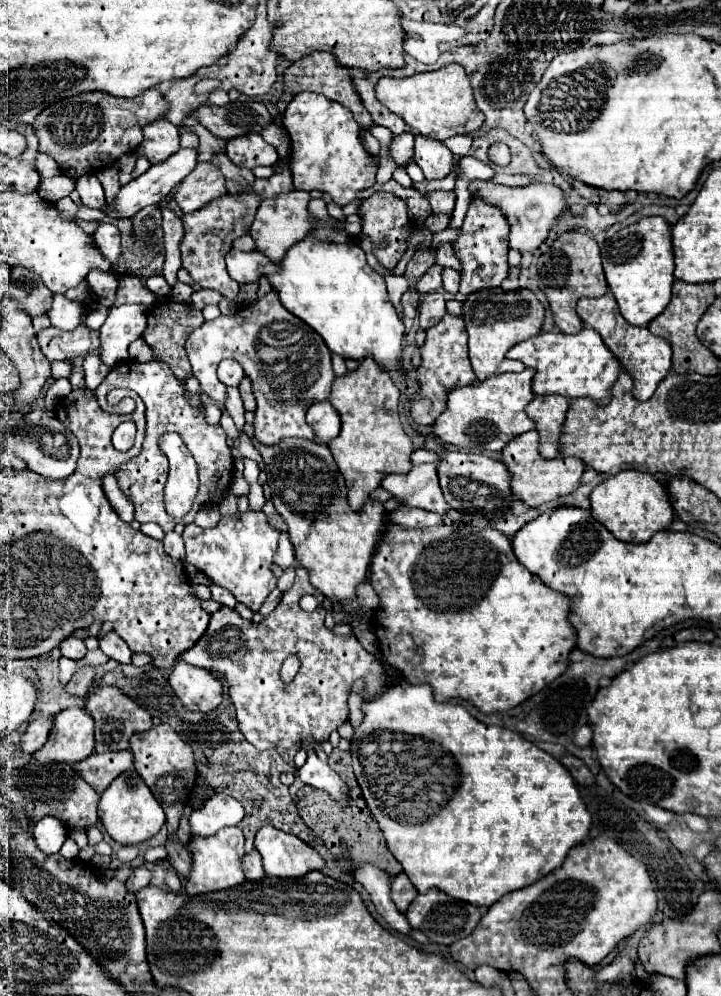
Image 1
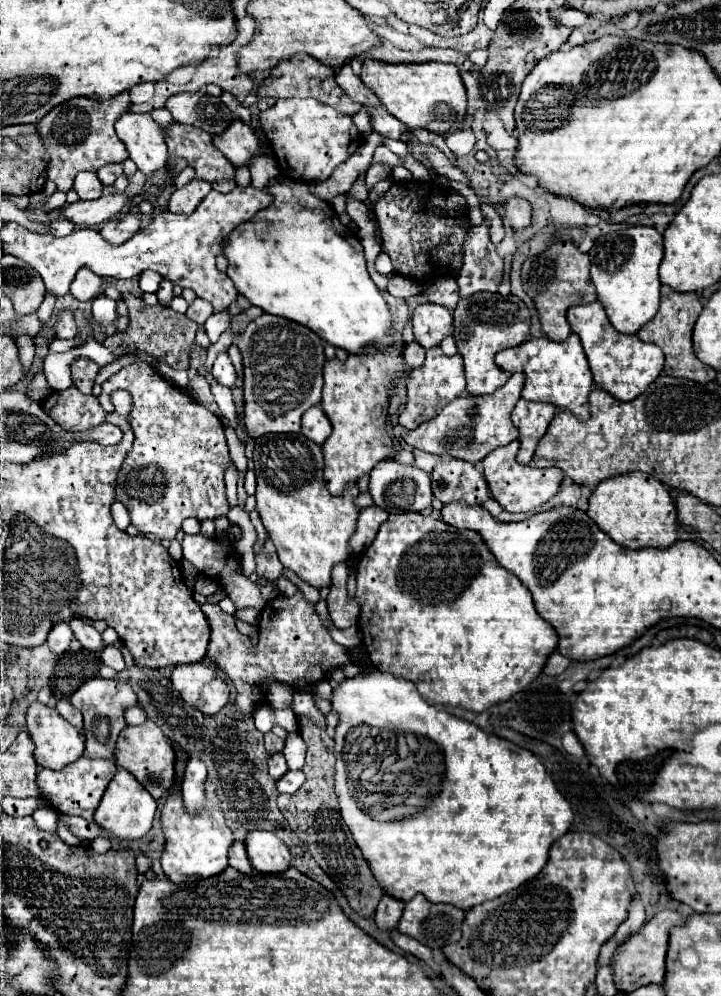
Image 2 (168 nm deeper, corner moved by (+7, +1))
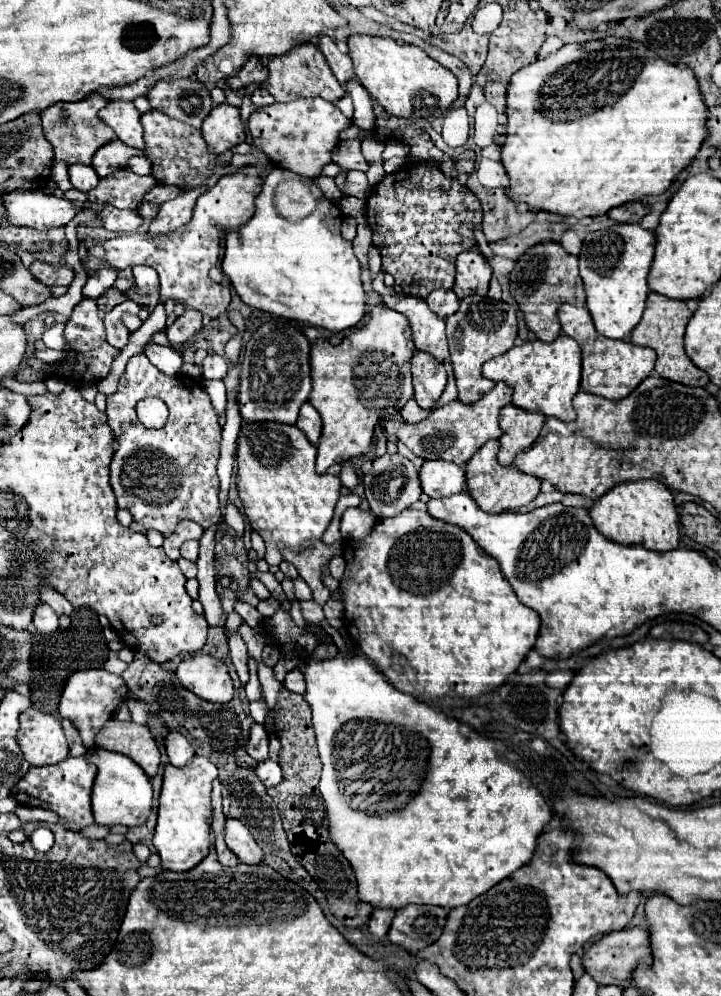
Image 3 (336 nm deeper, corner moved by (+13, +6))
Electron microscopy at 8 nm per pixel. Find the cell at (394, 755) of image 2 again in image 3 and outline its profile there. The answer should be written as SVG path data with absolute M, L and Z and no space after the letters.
M348 646L348 656L344 656L344 652L338 652L334 658L324 658L324 660L308 658L300 662L298 668L304 674L304 682L306 682L304 700L312 708L312 726L316 730L316 746L322 762L320 794L326 804L330 840L350 862L358 882L358 898L362 902L370 902L374 904L374 908L394 908L394 910L408 904L430 904L450 910L456 906L464 906L476 896L488 892L490 886L496 886L514 870L522 868L526 860L530 860L530 856L534 854L536 838L540 836L542 828L550 822L552 810L548 808L542 794L530 784L528 772L498 756L494 748L494 740L478 736L478 732L472 730L468 724L448 718L446 714L432 710L428 704L414 700L410 694L396 690L392 684L384 680L382 674L376 672L376 668L372 668L372 664L364 656L354 654L350 646Z

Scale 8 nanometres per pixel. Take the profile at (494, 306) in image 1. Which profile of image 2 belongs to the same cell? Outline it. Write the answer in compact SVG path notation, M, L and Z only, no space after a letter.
M474 293L472 297L458 301L454 309L454 339L460 355L464 357L468 395L494 393L498 385L504 385L504 381L508 381L510 375L494 363L494 355L502 349L524 343L528 331L530 311L526 303L516 295L500 297L500 293Z

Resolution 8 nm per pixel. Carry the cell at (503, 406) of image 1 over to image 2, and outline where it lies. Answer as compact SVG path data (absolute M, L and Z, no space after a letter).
M512 373L506 385L496 389L490 395L466 395L448 401L436 417L420 423L414 431L404 431L402 439L416 449L450 455L456 459L464 459L470 463L482 461L492 449L500 445L508 445L512 439L518 439L518 427L512 423L510 413L520 399L524 387L524 373Z

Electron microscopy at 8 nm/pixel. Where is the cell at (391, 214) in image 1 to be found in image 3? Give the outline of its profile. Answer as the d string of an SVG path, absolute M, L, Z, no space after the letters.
M432 164L404 166L402 170L388 174L372 188L366 200L366 222L372 236L380 238L382 244L374 244L382 254L382 270L394 276L394 290L404 296L426 298L432 290L450 290L454 284L454 260L460 252L472 250L476 246L474 228L482 224L480 200L458 180L442 176L442 172Z

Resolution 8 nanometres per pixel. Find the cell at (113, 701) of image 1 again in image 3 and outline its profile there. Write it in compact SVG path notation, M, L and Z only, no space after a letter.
M102 668L100 670L80 670L68 676L66 686L62 690L58 712L62 718L74 724L86 748L92 748L98 730L114 716L116 708L126 700L126 696L128 696L128 688L120 676L110 674L108 670L102 670Z

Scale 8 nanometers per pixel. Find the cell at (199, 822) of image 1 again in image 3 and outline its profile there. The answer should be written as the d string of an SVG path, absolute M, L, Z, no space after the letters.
M170 732L166 736L166 754L170 758L170 764L182 768L194 756L194 748L180 732Z

